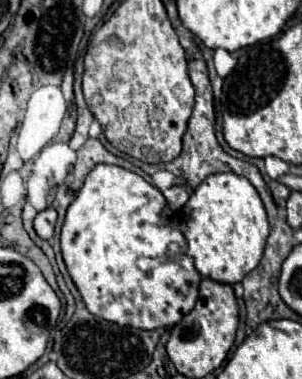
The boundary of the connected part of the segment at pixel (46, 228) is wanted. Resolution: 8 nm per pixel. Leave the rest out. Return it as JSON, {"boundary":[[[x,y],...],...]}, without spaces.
{"boundary":[[[52,207],[40,211],[34,219],[34,231],[40,239],[50,241],[54,235],[54,223],[56,223],[56,211]]]}

